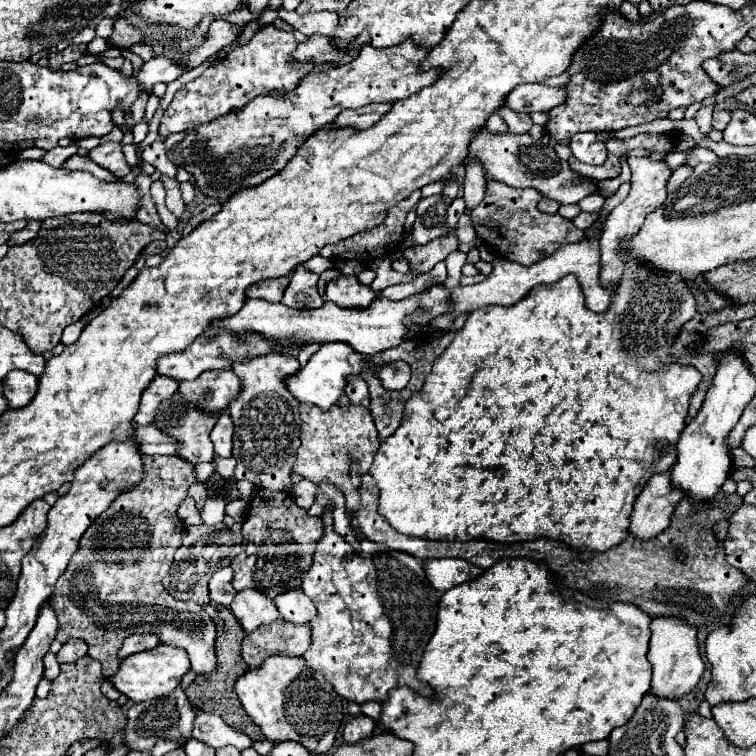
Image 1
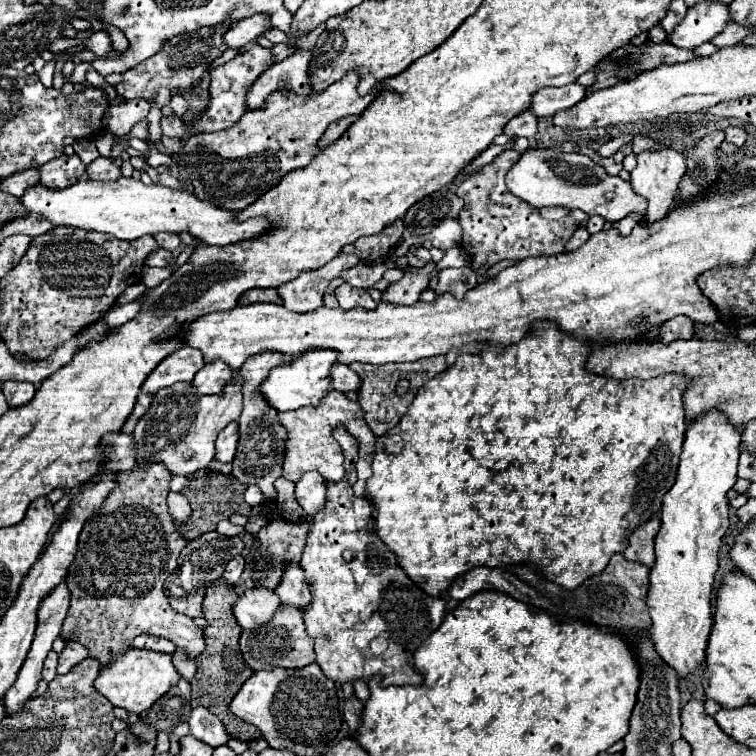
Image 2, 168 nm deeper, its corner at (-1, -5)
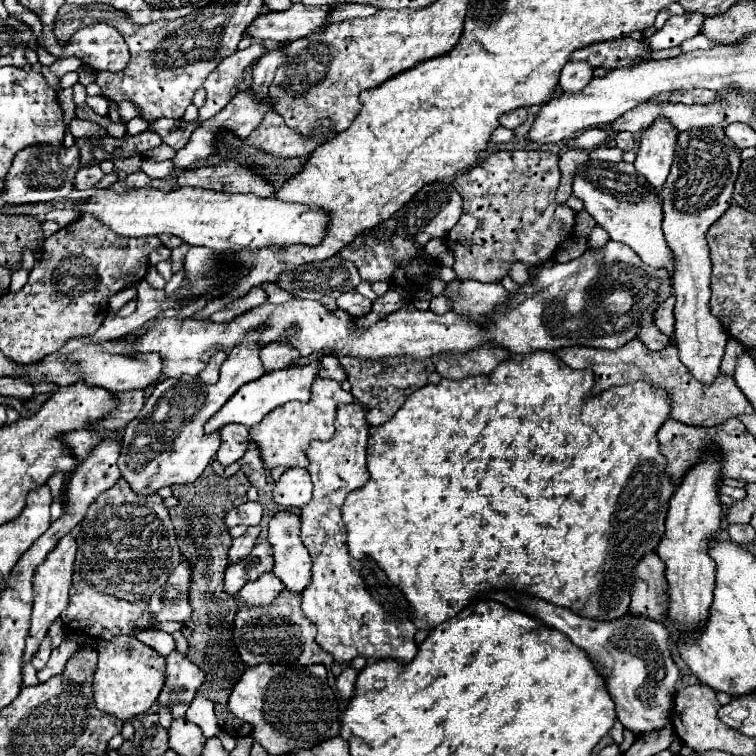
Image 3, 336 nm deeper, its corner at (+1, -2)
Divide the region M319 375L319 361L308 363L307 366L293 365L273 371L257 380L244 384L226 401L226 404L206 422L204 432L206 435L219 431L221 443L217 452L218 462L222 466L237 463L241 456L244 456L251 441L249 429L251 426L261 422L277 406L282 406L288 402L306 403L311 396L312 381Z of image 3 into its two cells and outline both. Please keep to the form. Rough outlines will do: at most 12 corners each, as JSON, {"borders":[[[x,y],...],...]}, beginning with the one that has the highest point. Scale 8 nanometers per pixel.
{"borders":[[[319,361],[244,384],[206,422],[250,429],[277,406],[308,402]],[[228,424],[219,433],[222,466],[237,463],[251,441],[249,428]]]}

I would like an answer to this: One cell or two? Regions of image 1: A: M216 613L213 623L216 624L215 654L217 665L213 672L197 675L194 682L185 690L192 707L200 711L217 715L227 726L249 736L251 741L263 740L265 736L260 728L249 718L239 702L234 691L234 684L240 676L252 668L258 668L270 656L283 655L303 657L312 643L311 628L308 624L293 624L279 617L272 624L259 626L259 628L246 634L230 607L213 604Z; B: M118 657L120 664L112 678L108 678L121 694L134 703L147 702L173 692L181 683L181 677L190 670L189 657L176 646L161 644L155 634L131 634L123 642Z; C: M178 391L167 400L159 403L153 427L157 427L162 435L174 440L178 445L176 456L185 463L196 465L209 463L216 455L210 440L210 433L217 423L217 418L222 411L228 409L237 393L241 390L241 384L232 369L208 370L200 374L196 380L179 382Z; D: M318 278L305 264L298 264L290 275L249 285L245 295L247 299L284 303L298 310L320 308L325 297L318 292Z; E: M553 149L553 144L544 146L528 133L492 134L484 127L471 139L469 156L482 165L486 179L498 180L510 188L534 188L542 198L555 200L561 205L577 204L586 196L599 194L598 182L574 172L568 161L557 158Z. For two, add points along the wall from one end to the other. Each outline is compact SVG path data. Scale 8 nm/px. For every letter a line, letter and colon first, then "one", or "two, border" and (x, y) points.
A: two, border (246, 634), (240, 642), (240, 655), (249, 669)
B: two, border (160, 643), (150, 649), (145, 649), (120, 659)
C: two, border (178, 390), (191, 403), (204, 410), (218, 414)
D: two, border (290, 275), (281, 297), (281, 302)
E: one

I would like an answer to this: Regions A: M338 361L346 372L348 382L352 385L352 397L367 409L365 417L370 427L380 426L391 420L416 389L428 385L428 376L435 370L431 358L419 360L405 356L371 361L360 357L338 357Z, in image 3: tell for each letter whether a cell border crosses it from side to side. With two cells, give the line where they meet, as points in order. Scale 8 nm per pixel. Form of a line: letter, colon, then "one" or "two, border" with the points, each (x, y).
A: one

